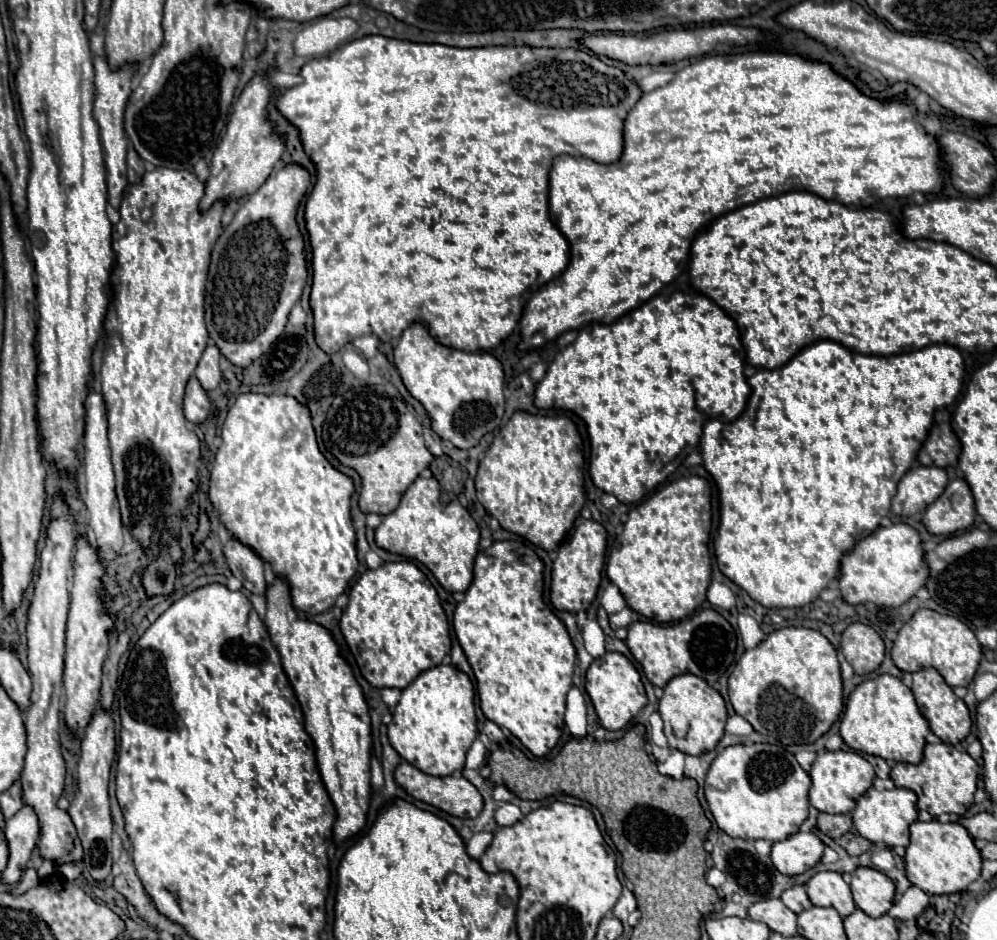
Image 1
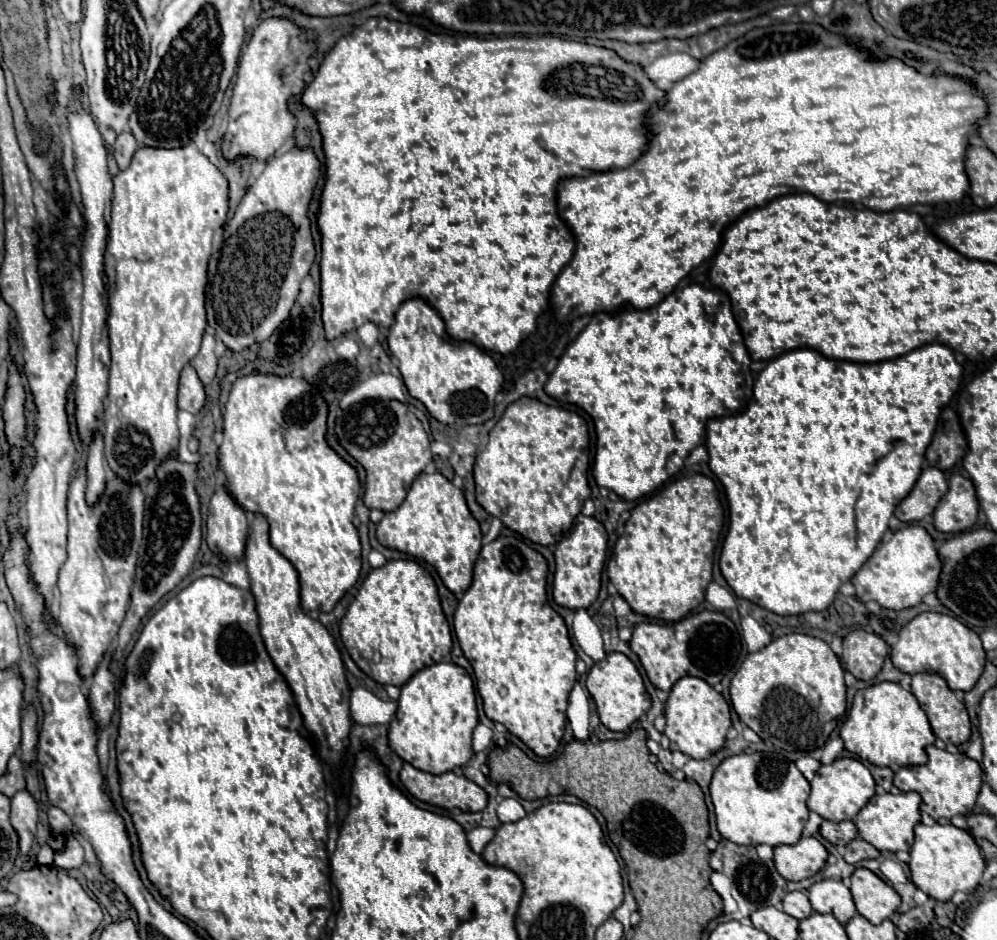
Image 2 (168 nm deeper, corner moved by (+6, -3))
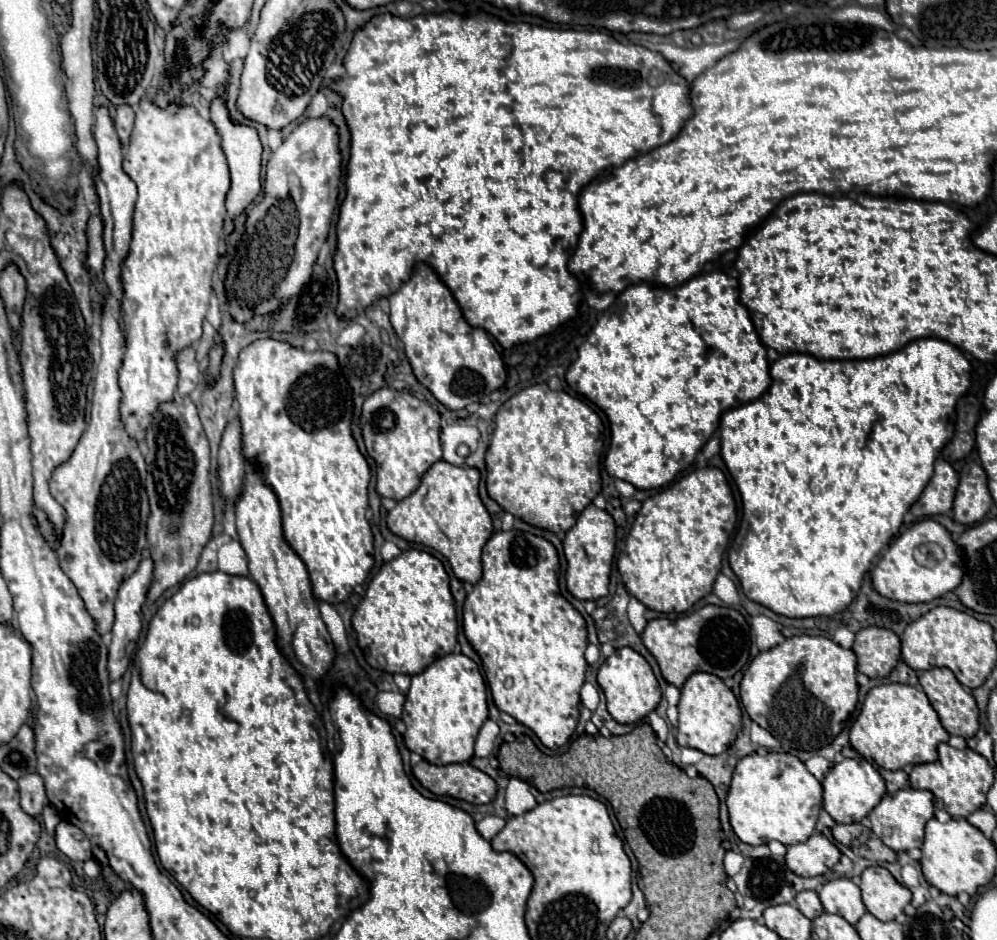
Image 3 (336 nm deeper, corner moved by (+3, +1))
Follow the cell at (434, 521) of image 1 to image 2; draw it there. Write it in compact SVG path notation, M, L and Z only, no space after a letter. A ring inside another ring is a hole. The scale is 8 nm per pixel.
M420 473L412 483L404 503L396 511L386 513L378 523L376 539L384 547L402 551L432 565L452 593L462 593L470 587L472 567L482 547L480 525L468 511L464 493L456 489L442 473Z

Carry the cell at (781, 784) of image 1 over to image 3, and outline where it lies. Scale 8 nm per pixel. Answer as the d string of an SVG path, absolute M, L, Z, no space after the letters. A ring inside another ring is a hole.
M753 753L735 767L727 807L731 827L743 843L763 845L777 839L783 845L795 845L807 841L815 829L823 809L823 787L795 755Z

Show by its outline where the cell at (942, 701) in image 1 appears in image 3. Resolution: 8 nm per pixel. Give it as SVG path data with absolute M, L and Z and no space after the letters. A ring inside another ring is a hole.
M933 667L929 671L923 671L919 675L919 683L921 683L923 691L927 693L933 709L939 713L941 725L945 727L945 731L949 735L959 735L959 737L969 739L969 737L973 737L979 731L979 709L977 709L977 703L975 703L973 695L967 693L963 689L963 685L955 679L951 669L947 669L947 667Z

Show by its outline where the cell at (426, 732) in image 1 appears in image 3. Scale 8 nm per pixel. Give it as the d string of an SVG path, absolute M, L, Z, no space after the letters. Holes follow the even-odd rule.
M449 653L445 657L435 659L423 673L413 675L411 689L407 691L407 701L405 701L403 715L401 715L401 719L407 725L403 739L405 739L405 745L409 751L419 753L425 761L429 761L433 765L471 761L477 733L479 733L481 725L487 721L487 717L489 717L487 689L485 689L485 681L483 681L483 675L481 675L477 663L463 653Z

